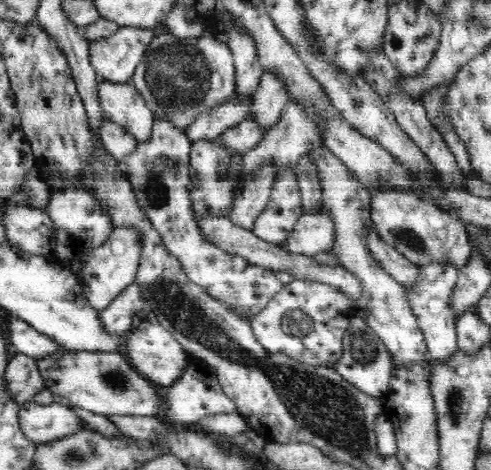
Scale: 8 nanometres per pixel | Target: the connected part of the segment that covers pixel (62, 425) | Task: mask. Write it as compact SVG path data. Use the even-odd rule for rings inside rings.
M33 401L24 402L18 411L17 420L19 421L19 428L23 434L35 445L57 441L66 435L85 428L83 422L73 413L73 407L58 404L57 402L52 402L52 404L46 406L36 404Z

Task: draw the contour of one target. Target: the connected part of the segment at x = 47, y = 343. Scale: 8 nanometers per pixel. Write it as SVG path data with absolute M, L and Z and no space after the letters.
M10 318L6 328L11 352L39 359L62 349L62 346L51 340L49 336L34 334L34 329L28 323L18 322L18 319Z

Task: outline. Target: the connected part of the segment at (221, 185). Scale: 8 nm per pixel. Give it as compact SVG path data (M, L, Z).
M198 140L191 142L190 148L190 199L192 201L192 213L194 218L205 216L226 217L232 203L241 190L238 189L240 182L249 175L242 170L241 158L243 154L231 152L225 146L219 146L215 140Z

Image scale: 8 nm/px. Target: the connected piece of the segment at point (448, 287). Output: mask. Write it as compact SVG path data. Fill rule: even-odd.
M432 262L425 266L418 266L420 276L417 282L414 282L410 288L406 289L408 303L414 315L420 331L422 331L427 344L427 355L433 362L447 362L457 353L456 317L453 309L450 309L449 302L454 292L456 281L459 277L458 268L453 268L447 262Z

